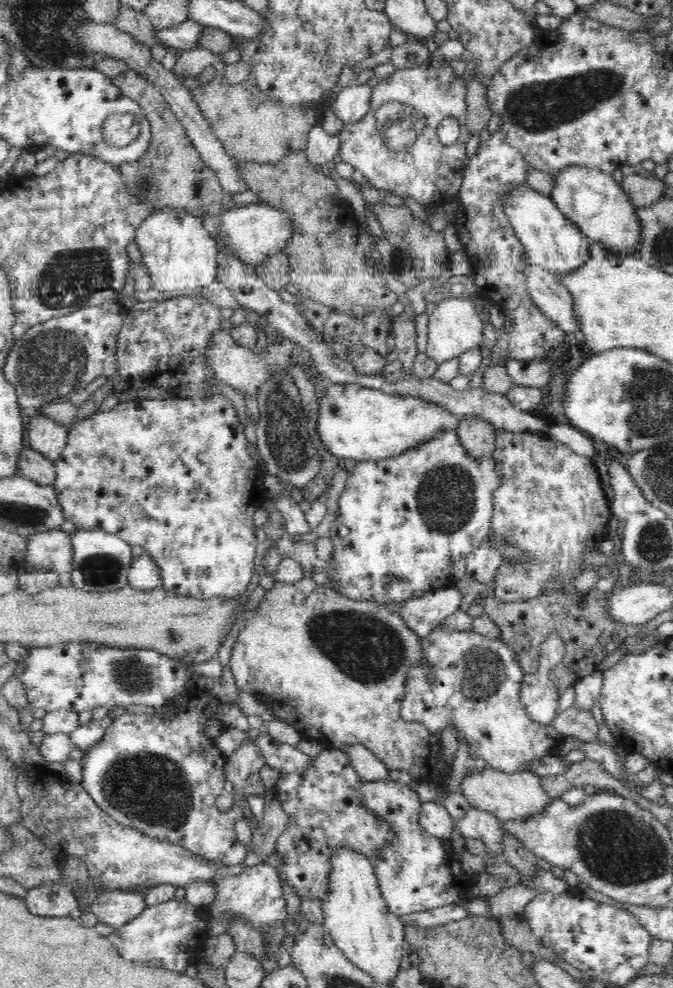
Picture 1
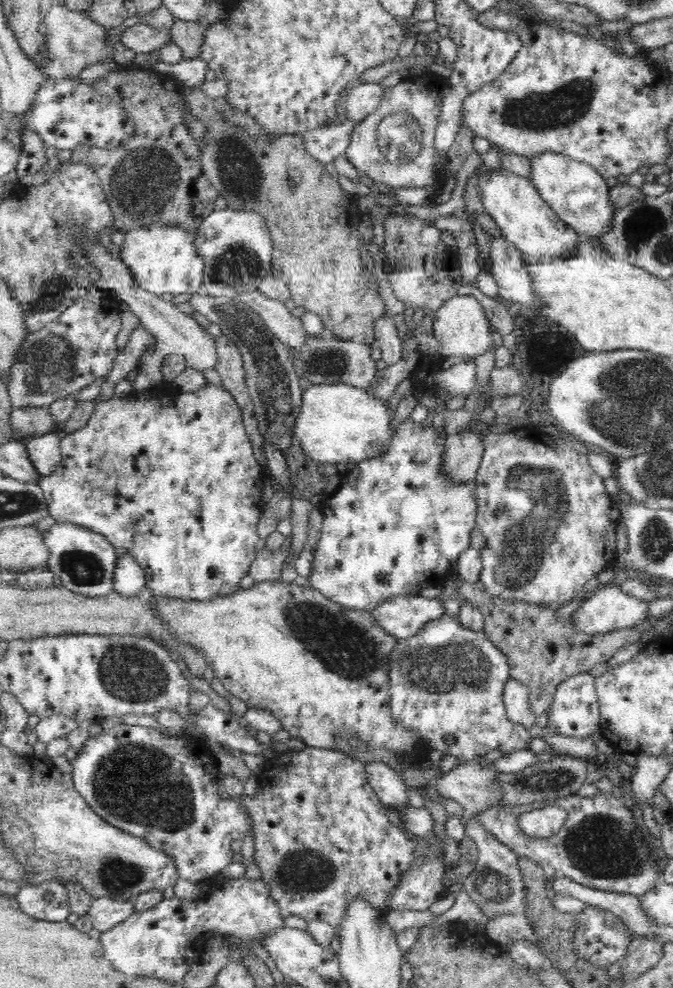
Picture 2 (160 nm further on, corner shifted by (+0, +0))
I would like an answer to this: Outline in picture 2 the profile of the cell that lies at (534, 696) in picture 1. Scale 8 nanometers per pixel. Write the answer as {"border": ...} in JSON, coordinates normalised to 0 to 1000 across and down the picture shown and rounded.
{"border":[[[758,687],[749,696],[749,710],[752,722],[764,732],[773,732],[788,737],[799,733],[799,723],[790,718],[788,712],[788,697],[770,687]]]}

